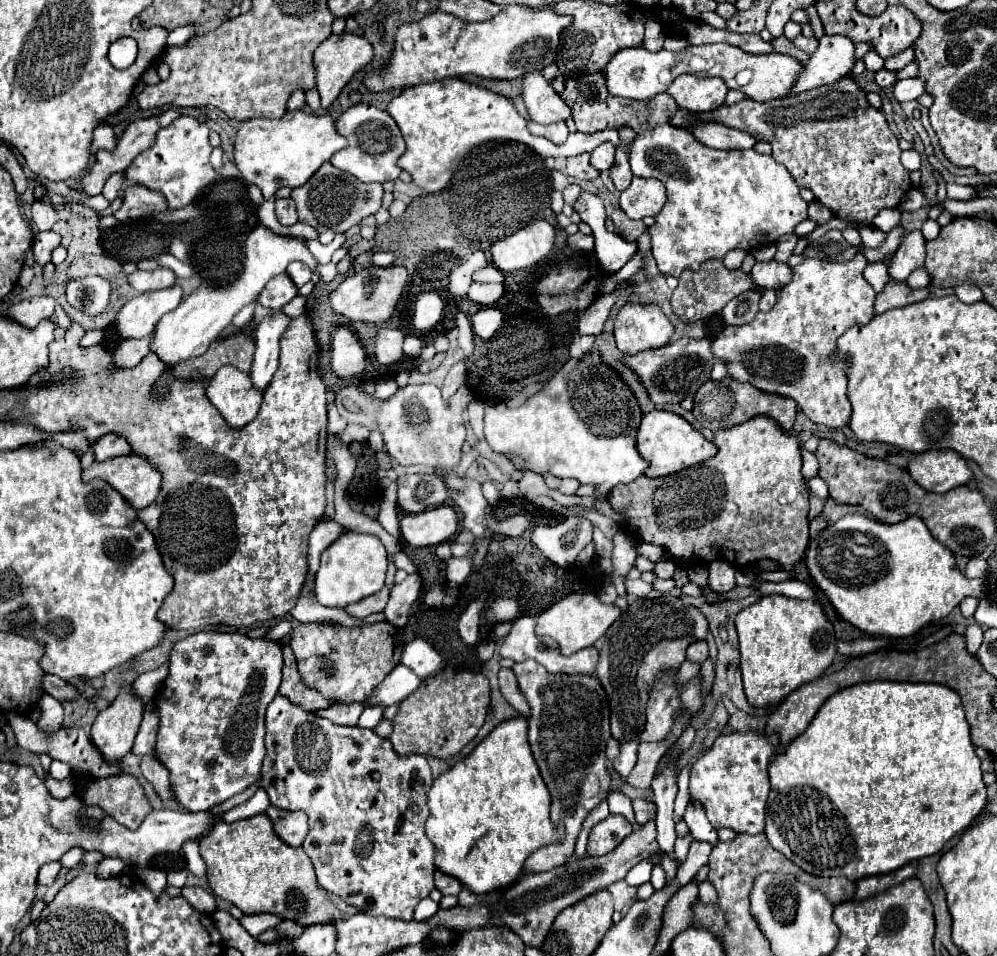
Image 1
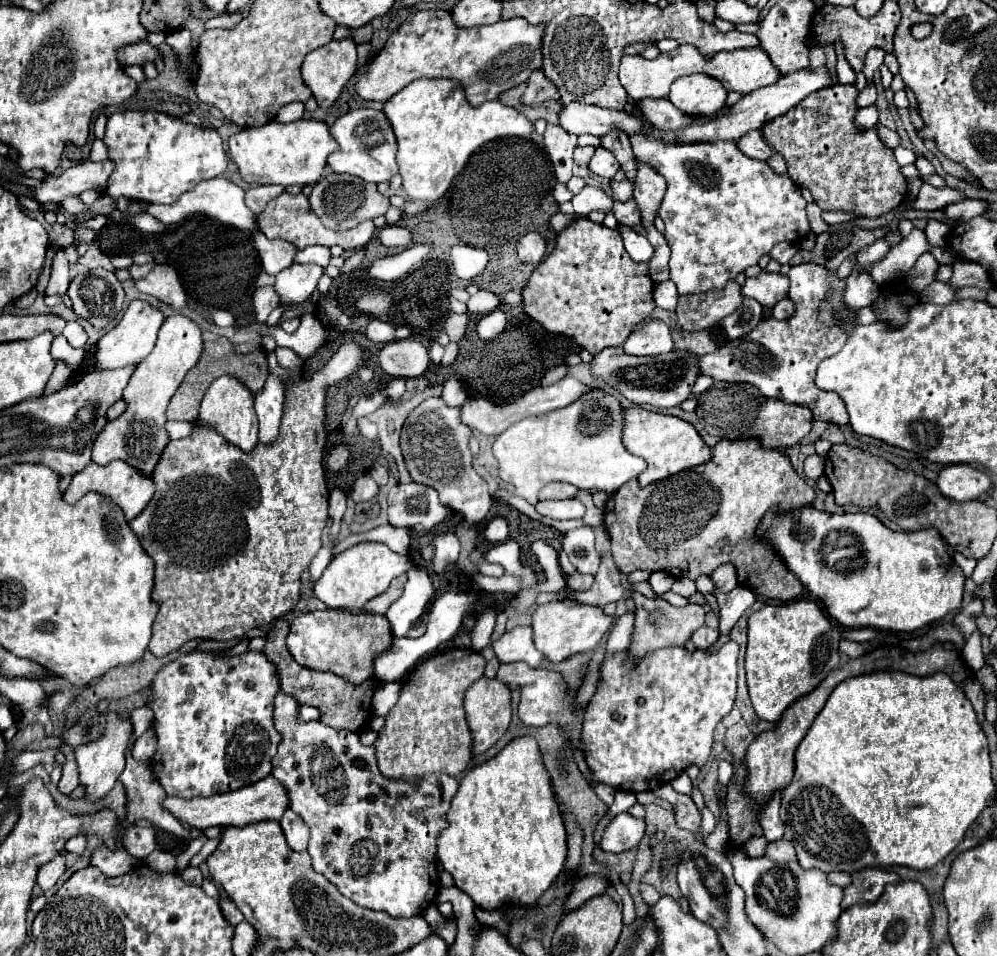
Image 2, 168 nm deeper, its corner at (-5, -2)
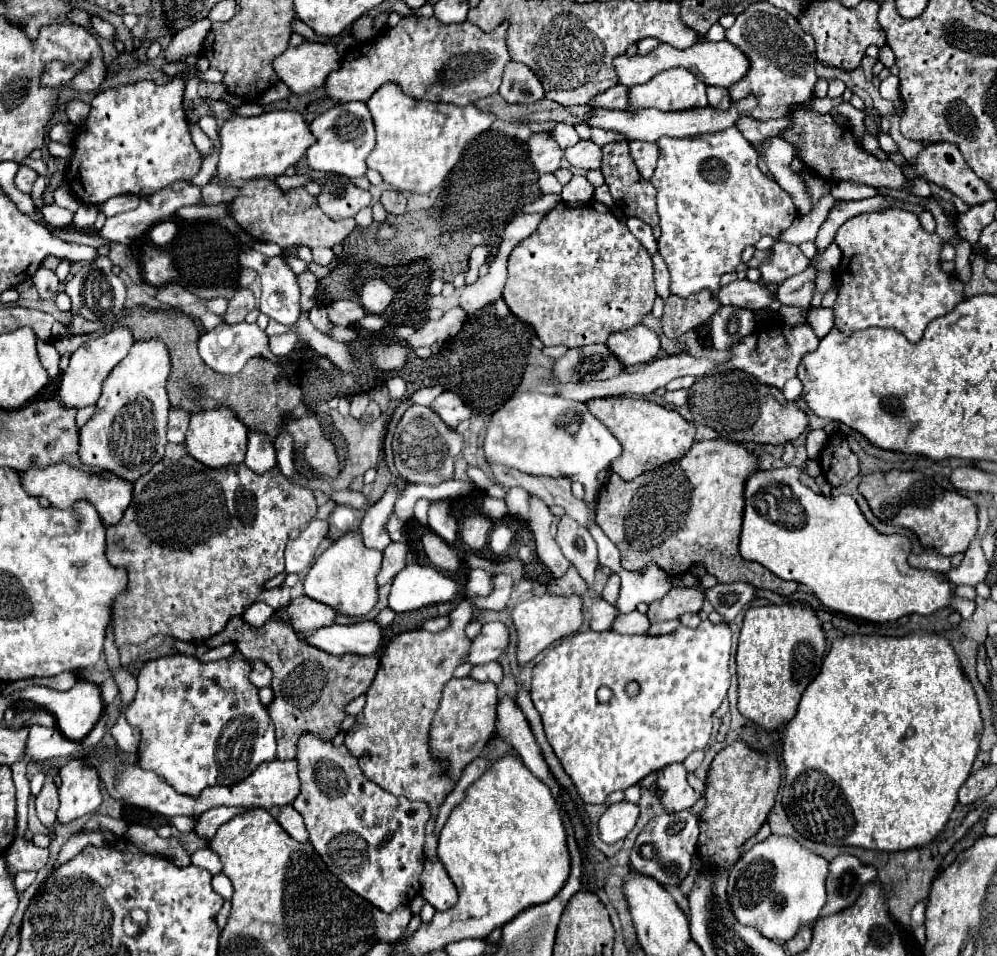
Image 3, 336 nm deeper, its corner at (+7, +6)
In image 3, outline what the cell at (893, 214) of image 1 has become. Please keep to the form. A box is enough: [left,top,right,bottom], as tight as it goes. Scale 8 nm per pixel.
[835,207,963,341]

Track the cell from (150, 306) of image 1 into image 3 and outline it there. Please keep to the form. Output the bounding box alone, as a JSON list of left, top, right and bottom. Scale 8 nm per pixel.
[59,327,133,407]

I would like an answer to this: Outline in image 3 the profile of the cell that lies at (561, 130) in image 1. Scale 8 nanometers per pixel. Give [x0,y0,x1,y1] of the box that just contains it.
[529,131,565,173]

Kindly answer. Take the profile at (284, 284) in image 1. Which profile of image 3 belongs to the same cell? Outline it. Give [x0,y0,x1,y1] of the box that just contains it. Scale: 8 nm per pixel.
[225,289,255,323]

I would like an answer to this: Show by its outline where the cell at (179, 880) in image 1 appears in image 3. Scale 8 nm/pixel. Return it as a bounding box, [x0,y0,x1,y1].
[197,807,247,841]

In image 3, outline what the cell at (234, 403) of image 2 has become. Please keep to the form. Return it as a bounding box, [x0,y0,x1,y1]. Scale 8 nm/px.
[187,407,247,467]

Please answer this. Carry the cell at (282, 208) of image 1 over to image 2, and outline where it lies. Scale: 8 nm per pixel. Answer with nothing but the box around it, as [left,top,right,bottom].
[257,193,375,251]

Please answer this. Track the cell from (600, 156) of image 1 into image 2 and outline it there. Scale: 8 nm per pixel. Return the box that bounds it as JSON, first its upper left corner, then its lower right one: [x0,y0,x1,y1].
[589,147,619,179]

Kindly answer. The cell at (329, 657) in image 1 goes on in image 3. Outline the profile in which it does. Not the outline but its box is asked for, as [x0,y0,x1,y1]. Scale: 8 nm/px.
[285,595,337,641]

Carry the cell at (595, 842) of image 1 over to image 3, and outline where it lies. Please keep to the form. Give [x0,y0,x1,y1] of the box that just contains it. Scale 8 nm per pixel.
[599,801,639,843]

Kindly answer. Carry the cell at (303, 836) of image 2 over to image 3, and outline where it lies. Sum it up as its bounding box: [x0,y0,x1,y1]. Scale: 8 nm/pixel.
[271,805,307,843]

